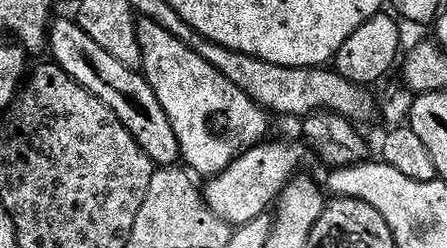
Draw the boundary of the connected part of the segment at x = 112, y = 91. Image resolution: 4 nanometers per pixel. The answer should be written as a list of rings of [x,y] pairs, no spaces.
[[[57,18],[53,22],[50,34],[51,58],[57,67],[61,67],[74,81],[87,84],[88,79],[93,79],[90,83],[90,90],[97,95],[116,116],[128,126],[129,131],[141,133],[145,144],[152,143],[155,139],[161,139],[164,143],[171,144],[172,125],[169,123],[154,89],[144,80],[143,74],[139,70],[131,71],[120,59],[115,59],[113,52],[109,48],[98,45],[84,32],[76,21],[71,18]]]

